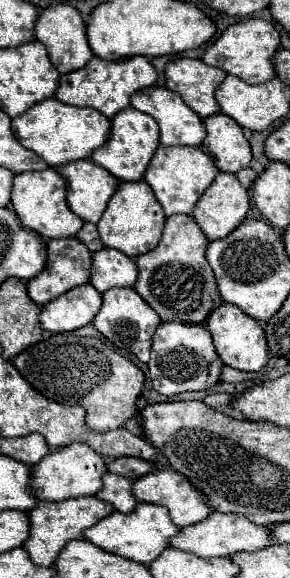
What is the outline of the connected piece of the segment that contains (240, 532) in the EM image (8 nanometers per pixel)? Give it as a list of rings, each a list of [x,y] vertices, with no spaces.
[[[211,512],[207,516],[207,520],[197,522],[193,526],[181,528],[169,542],[171,546],[183,550],[183,552],[191,552],[199,558],[215,558],[215,556],[231,556],[235,552],[255,552],[261,548],[271,546],[271,538],[267,538],[267,528],[265,526],[255,526],[253,522],[249,522],[247,518],[239,516],[239,514],[219,514],[219,512]]]

